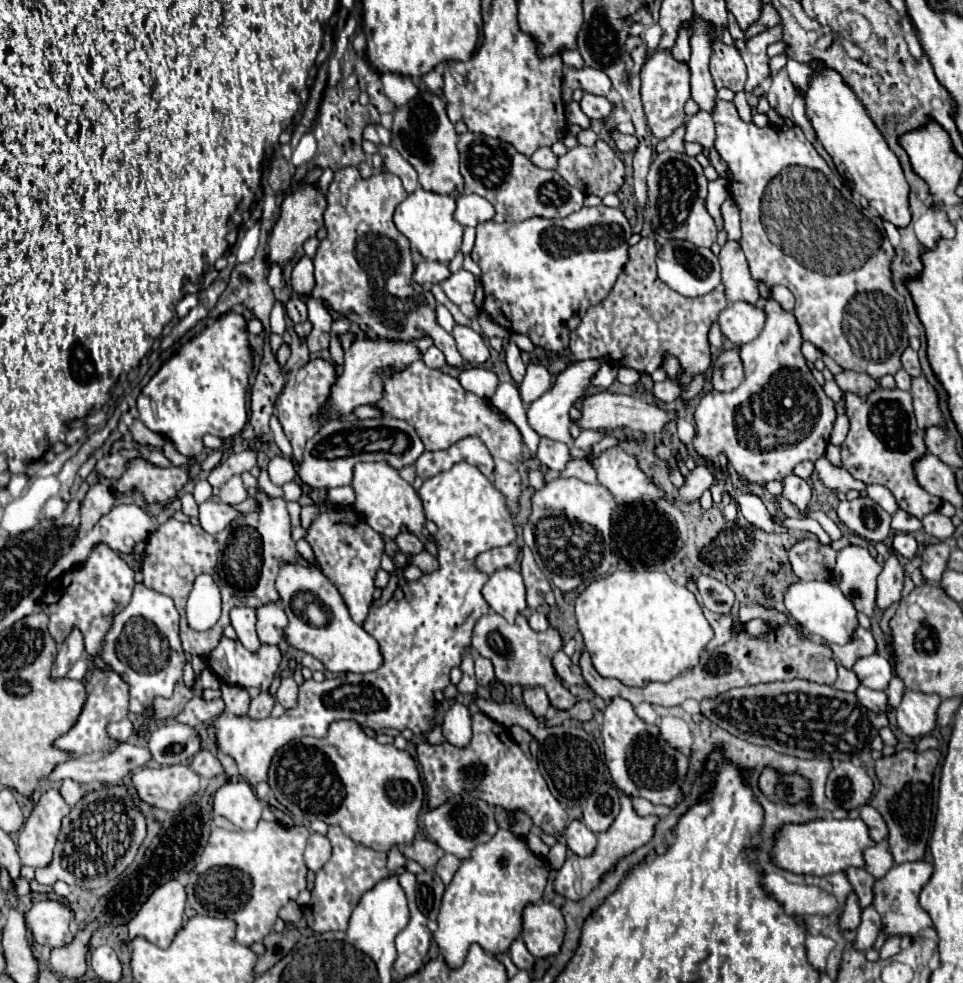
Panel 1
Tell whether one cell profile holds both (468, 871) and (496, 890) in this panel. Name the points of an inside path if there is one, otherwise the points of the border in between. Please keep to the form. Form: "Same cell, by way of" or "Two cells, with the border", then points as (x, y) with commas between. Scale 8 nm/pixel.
Same cell, by way of (482, 882)

